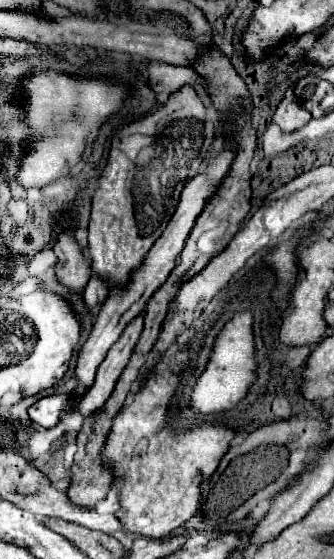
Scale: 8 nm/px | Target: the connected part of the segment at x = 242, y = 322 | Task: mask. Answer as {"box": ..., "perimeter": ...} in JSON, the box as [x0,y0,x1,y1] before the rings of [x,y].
{"box":[192,313,254,415],"perimeter":[[[236,313],[232,321],[226,323],[222,333],[216,339],[212,359],[206,371],[200,375],[194,393],[192,393],[192,407],[196,413],[210,415],[232,409],[248,391],[250,383],[254,381],[254,337],[252,337],[252,313]]]}

